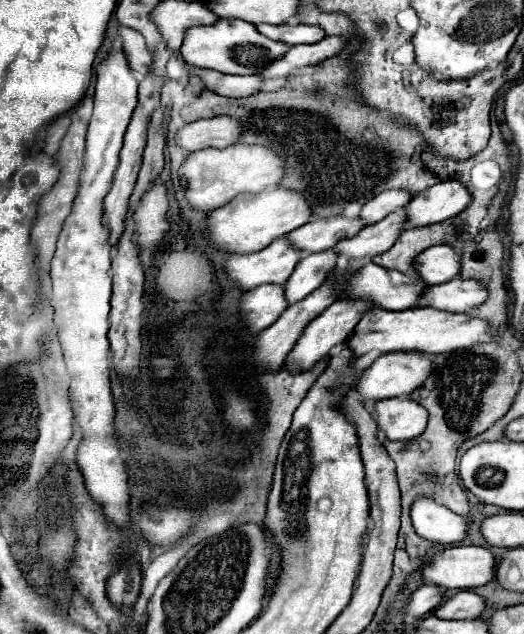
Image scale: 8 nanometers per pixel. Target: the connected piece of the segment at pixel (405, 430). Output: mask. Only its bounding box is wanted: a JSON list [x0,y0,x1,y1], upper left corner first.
[375,396,429,440]

